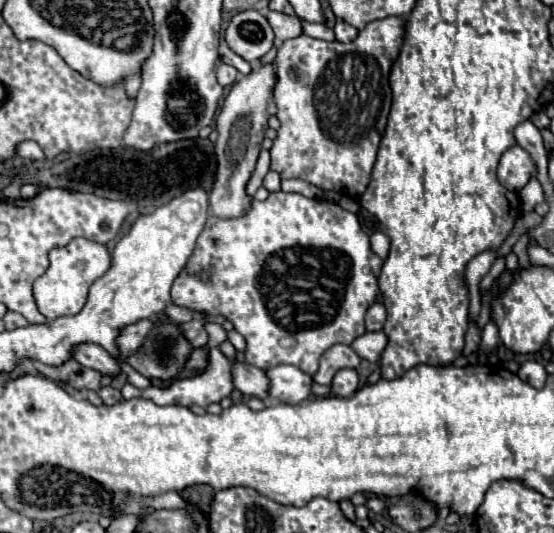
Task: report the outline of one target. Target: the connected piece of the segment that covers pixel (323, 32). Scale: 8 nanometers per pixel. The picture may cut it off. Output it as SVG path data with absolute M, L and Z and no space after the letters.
M302 20L302 32L306 36L312 36L312 38L334 40L334 32L326 24L306 24L306 20Z

